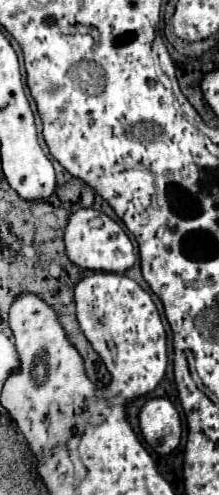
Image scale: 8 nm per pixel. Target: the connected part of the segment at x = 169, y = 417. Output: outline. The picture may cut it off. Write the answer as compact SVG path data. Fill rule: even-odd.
M160 397L150 399L140 411L140 429L144 431L144 441L158 453L172 453L182 437L182 421L176 407Z

